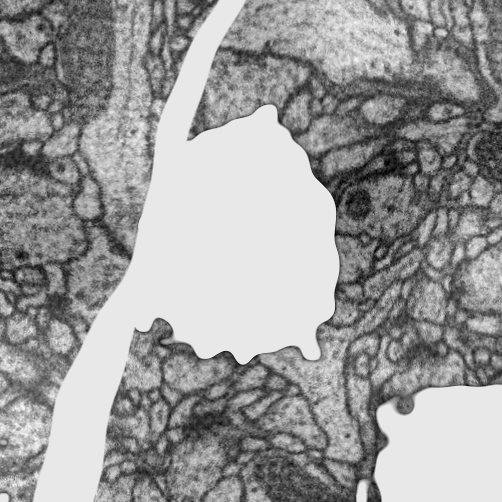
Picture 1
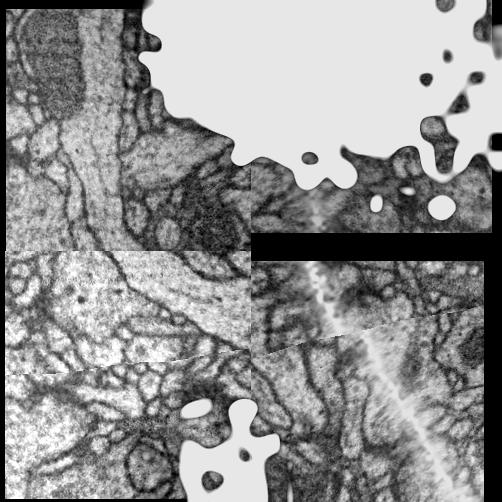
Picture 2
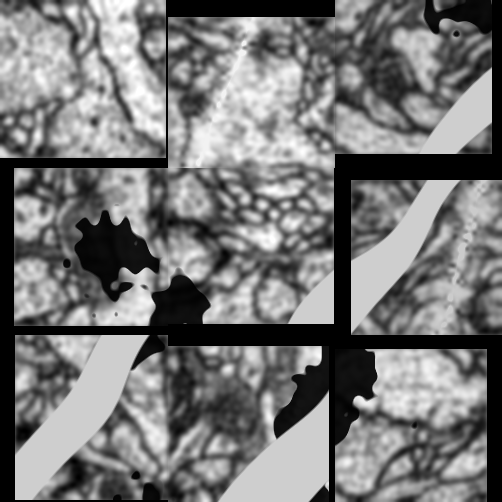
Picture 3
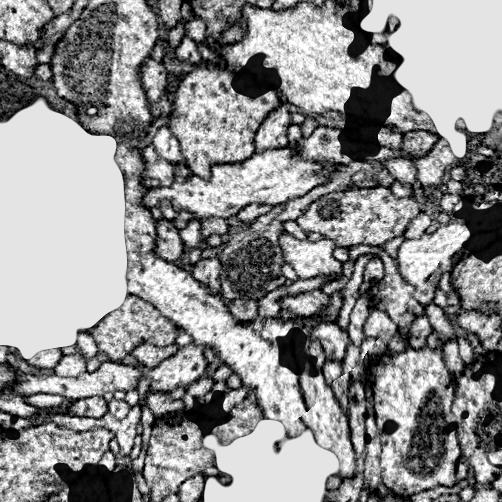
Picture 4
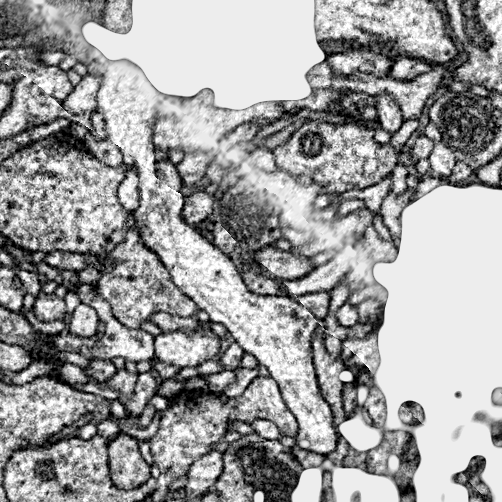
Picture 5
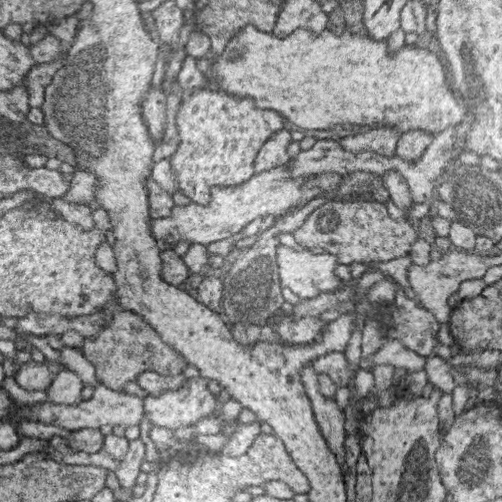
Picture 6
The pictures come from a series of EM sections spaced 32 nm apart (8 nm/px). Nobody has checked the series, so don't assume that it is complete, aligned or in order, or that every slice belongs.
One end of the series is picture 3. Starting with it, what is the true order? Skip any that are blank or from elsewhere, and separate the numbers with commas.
3, 2, 1, 5, 6, 4

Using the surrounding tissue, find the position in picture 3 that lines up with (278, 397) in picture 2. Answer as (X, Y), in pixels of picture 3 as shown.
(146, 444)

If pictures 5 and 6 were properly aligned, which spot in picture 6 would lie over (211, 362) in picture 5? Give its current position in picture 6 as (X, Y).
(205, 423)

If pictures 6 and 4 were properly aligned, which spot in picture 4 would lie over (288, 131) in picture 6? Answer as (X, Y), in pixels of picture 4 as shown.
(287, 112)

